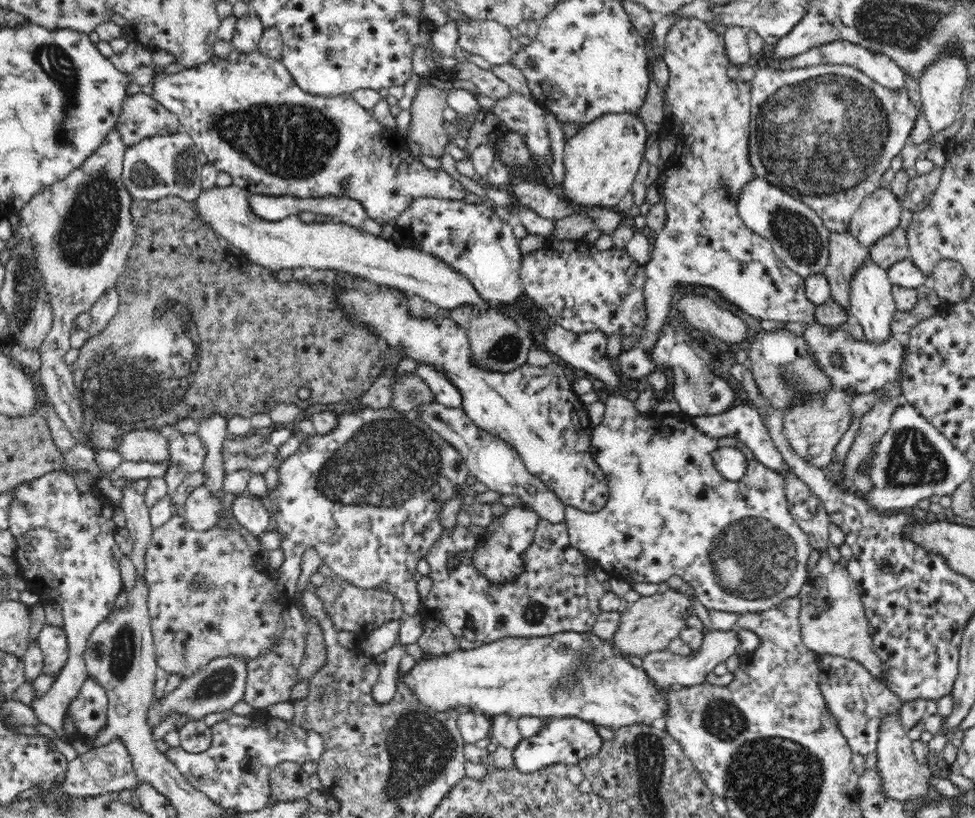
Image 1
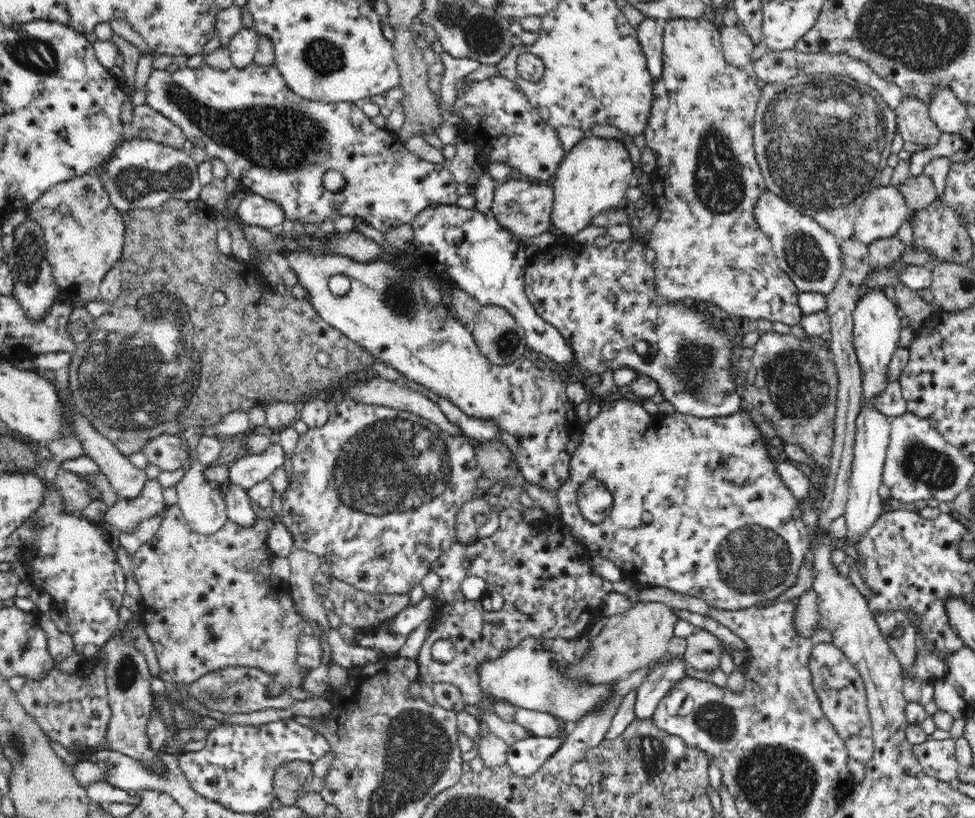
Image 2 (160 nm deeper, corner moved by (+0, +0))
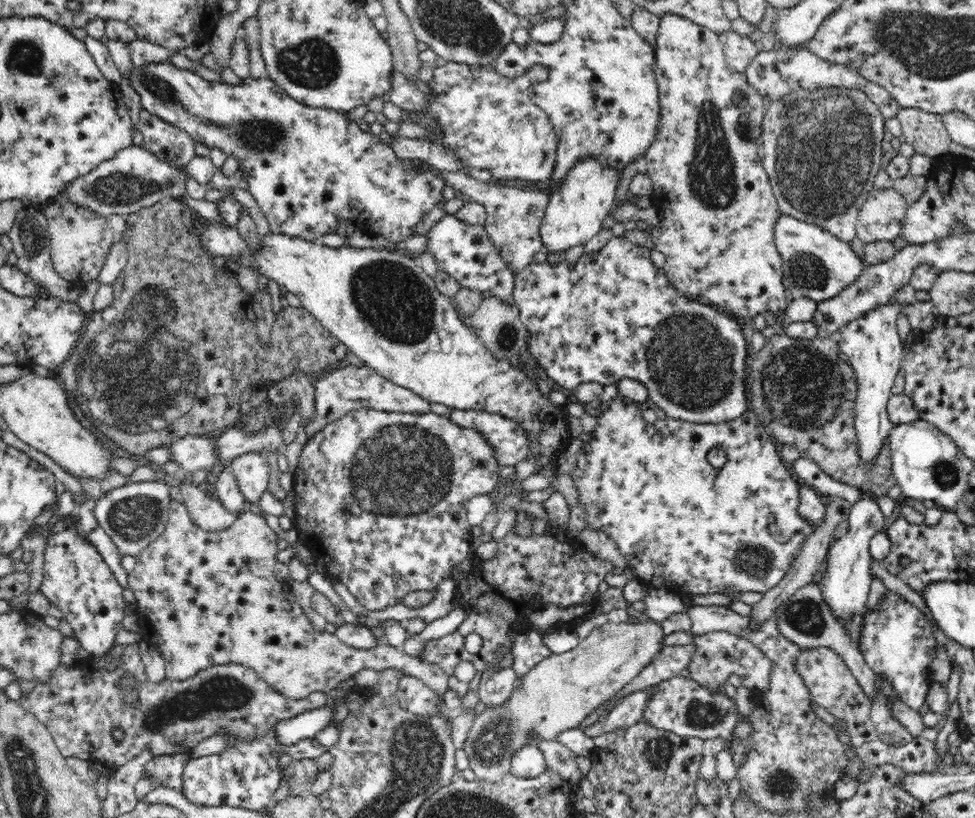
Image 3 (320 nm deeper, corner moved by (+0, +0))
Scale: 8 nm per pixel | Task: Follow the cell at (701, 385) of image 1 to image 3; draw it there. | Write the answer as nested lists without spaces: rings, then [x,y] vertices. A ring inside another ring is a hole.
[[[630,226],[623,237],[612,237],[607,244],[598,252],[585,255],[579,260],[574,270],[570,270],[565,262],[552,266],[552,264],[537,264],[535,262],[526,266],[514,278],[512,288],[512,306],[518,310],[520,321],[527,331],[526,356],[531,356],[537,366],[541,368],[558,386],[571,390],[579,384],[586,382],[599,382],[604,386],[616,383],[621,378],[636,380],[648,391],[648,398],[670,417],[679,421],[686,421],[696,424],[720,424],[729,423],[746,412],[746,366],[750,356],[750,344],[746,342],[742,328],[731,320],[728,314],[722,312],[715,306],[706,305],[699,301],[691,300],[689,295],[680,292],[666,276],[664,268],[656,268],[651,260],[651,227],[644,230],[640,226]]]

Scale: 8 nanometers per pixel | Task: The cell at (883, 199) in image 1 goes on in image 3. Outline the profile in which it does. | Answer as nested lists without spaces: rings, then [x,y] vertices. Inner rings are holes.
[[[892,188],[889,190],[872,190],[858,214],[855,229],[857,237],[863,240],[866,246],[877,241],[892,242],[896,238],[902,237],[903,223],[908,208],[909,205],[905,199]]]

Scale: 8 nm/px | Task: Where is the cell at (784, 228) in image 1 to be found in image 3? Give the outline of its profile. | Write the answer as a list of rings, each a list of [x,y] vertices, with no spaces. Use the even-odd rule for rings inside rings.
[[[786,215],[776,224],[775,243],[783,261],[784,278],[792,278],[800,296],[817,303],[834,298],[847,286],[858,280],[867,264],[856,255],[852,246],[818,226],[807,224]]]

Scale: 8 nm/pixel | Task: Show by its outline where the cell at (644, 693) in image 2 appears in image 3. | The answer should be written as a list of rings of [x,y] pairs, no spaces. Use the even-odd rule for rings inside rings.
[[[645,690],[622,698],[615,708],[612,708],[606,716],[602,716],[598,721],[589,725],[583,734],[594,740],[601,735],[616,733],[618,729],[633,726],[633,724],[642,721],[648,698],[649,692],[645,692]]]

